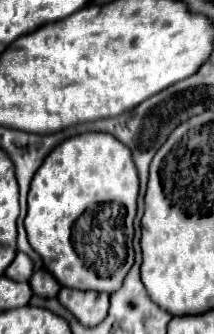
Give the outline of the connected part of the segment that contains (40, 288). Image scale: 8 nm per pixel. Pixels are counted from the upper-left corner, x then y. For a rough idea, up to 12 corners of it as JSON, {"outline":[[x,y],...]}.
{"outline":[[36,270],[30,288],[36,296],[56,298],[60,284],[48,270]]}

